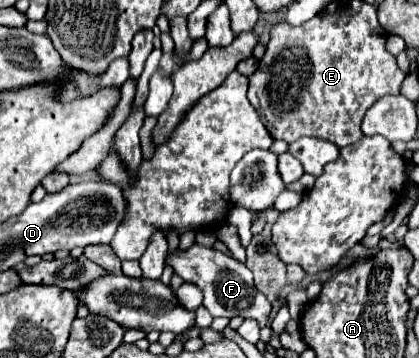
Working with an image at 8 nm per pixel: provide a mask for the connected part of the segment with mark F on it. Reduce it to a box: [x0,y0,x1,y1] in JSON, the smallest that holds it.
[168,245,270,327]

